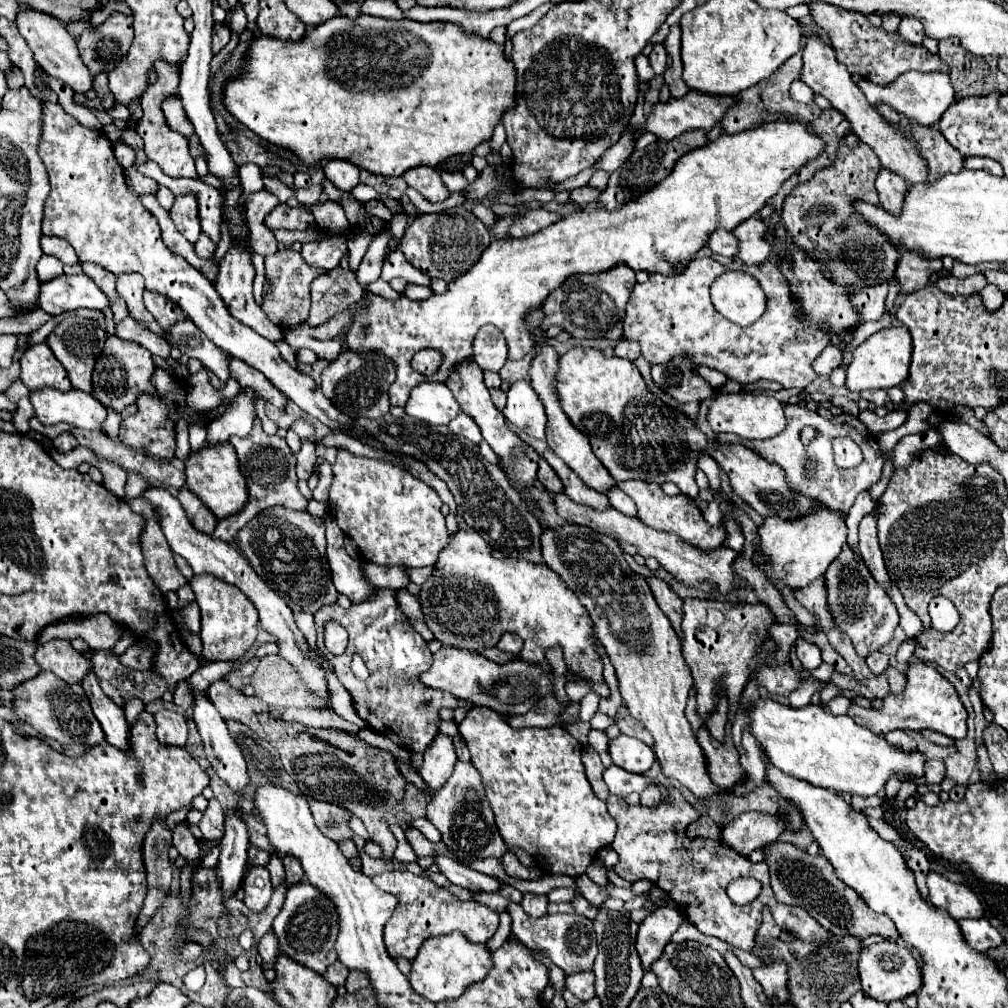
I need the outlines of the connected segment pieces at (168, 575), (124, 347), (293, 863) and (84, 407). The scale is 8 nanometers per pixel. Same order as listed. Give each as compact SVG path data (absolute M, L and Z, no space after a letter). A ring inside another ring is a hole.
M132 498L128 502L134 512L144 514L146 526L142 532L142 554L146 562L146 570L152 576L154 584L166 594L176 592L178 588L186 586L188 580L180 574L180 570L174 564L174 554L162 534L160 524L154 520L154 508L146 504L146 498Z
M108 336L102 354L98 356L96 368L94 368L94 396L104 404L114 408L116 412L124 412L128 406L136 402L140 394L152 394L152 374L156 370L156 364L152 360L152 354L142 348L136 342L122 340L118 336Z
M286 856L282 858L284 862L284 870L286 870L286 882L292 884L292 882L298 882L304 878L304 870L302 870L302 864L296 856Z
M44 386L30 392L30 402L42 424L68 422L76 428L102 432L100 426L106 420L106 408L92 394L76 388L60 392Z

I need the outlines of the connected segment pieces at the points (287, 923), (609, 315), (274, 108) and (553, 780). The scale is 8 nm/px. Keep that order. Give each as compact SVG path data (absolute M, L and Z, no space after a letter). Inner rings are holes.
M302 880L288 888L286 902L280 910L280 914L274 920L274 930L280 940L280 950L294 958L296 962L302 962L304 966L312 968L318 974L324 974L330 964L338 960L338 954L334 950L334 942L338 936L338 912L326 894L322 894L318 888L310 886L310 882Z
M618 266L618 270L608 270L606 274L582 274L566 280L546 302L542 304L544 320L540 324L542 330L550 326L560 326L570 332L572 338L606 338L620 340L622 324L624 324L624 306L634 288L634 270L626 270L626 266Z
M336 16L330 22L324 22L322 26L314 26L304 34L302 40L280 40L274 36L260 36L252 40L246 70L238 80L228 82L224 90L224 104L226 108L252 132L266 138L272 144L290 148L294 154L300 156L304 164L318 164L322 160L342 158L358 164L360 168L370 170L372 174L382 176L402 176L406 170L414 166L436 166L438 162L456 156L472 152L478 144L488 142L492 138L494 126L502 120L502 114L510 108L514 108L516 100L516 70L514 64L506 58L504 46L496 44L490 38L482 38L478 34L468 34L462 26L452 22L414 22L408 18L402 20L386 20L386 18L374 18L374 16L360 16L360 18L346 18Z
M474 706L468 710L466 718L458 724L460 736L464 738L474 768L482 774L482 784L486 790L486 798L496 816L496 826L508 848L522 848L530 856L536 858L540 866L546 866L548 874L564 874L564 876L580 876L594 862L596 852L604 846L610 846L616 836L616 822L606 810L606 802L602 802L584 772L582 764L582 746L574 740L564 728L550 726L548 728L522 728L514 730L508 722L490 708Z

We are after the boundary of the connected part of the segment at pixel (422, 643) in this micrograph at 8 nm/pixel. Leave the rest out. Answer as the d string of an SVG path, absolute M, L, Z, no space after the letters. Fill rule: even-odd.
M382 588L382 594L378 594L378 598L370 598L370 602L360 602L360 606L352 604L348 610L344 610L338 604L320 608L314 614L318 626L318 648L334 664L338 680L352 696L356 714L364 722L368 722L372 730L378 732L378 724L380 724L380 732L382 732L382 726L386 726L386 730L388 732L392 730L396 738L398 736L406 738L402 748L410 752L424 752L438 734L440 706L458 708L458 700L448 692L432 690L420 682L418 676L432 666L432 652L428 650L428 642L412 628L412 624L402 620L400 616L402 610L398 606L396 594L398 590ZM330 620L342 624L350 634L348 648L342 656L328 654L324 644L320 642L320 624L326 624ZM354 654L360 654L362 660L366 662L370 670L368 680L358 680L352 674L350 662Z

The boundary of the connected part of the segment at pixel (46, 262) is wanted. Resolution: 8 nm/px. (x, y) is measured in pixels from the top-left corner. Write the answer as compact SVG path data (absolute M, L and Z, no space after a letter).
M42 256L38 266L36 266L36 272L38 272L38 280L40 282L48 282L48 280L54 280L58 276L62 276L62 262L54 256Z

